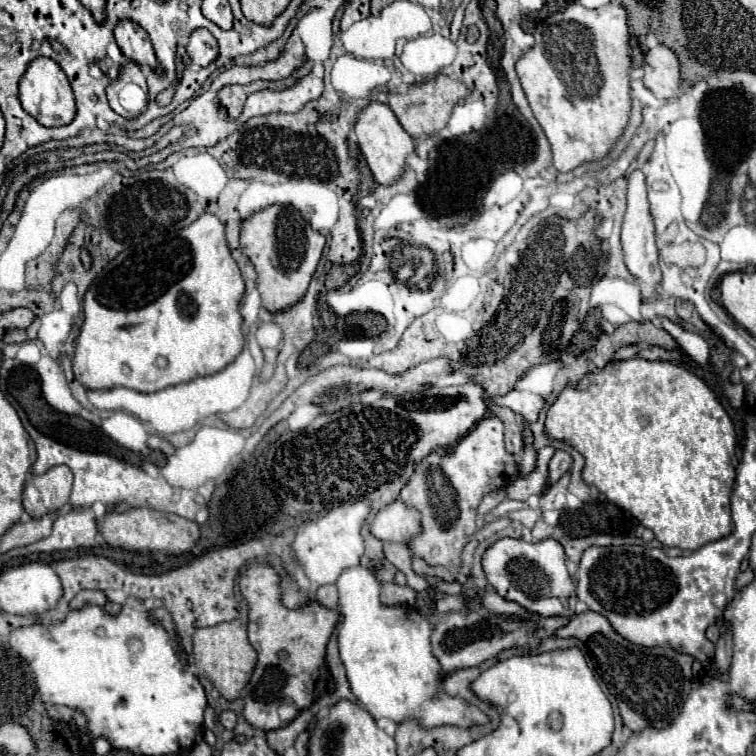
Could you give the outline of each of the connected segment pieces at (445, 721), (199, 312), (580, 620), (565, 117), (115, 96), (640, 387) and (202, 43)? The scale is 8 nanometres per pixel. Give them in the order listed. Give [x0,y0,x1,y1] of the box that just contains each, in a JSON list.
[[335,565,489,729],[73,215,245,393],[557,613,693,733],[517,1,631,173],[107,63,149,119],[545,357,739,551],[187,29,219,67]]

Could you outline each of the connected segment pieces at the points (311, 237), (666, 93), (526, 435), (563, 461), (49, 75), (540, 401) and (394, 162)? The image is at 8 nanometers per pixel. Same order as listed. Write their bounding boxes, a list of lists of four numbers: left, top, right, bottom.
[[241,205,325,313],[643,47,681,99],[519,421,537,477],[547,451,571,485],[19,57,77,127],[491,391,547,423],[355,101,415,185]]

